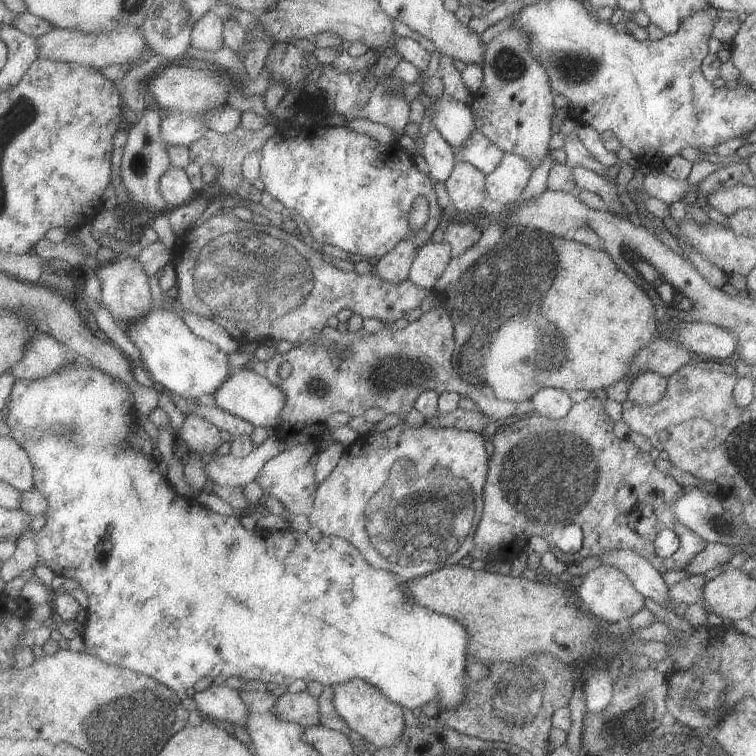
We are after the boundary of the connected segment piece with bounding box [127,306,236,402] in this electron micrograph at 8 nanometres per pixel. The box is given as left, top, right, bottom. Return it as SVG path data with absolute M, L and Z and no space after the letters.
M156 306L146 319L135 321L128 327L127 333L140 348L143 354L141 363L155 384L173 397L178 394L188 400L194 398L212 402L214 394L236 372L236 369L232 370L228 354L220 346L201 338L177 312Z

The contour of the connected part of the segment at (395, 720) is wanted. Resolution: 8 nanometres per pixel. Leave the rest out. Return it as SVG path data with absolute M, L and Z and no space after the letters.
M354 678L350 682L336 686L335 700L338 712L348 720L353 730L363 735L379 749L401 743L406 728L404 706L388 698L378 686L366 682L364 678Z

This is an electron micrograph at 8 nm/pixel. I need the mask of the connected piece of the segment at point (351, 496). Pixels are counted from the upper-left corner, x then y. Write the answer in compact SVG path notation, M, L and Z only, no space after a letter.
M402 423L384 432L362 435L356 444L346 447L344 458L332 476L322 483L322 486L319 486L316 492L316 510L310 517L310 524L320 528L324 535L347 538L362 550L362 554L365 554L366 560L372 566L391 570L398 579L404 582L414 582L416 578L426 576L427 570L440 570L446 566L456 565L476 548L476 535L484 520L486 486L489 484L490 465L492 464L490 452L488 452L488 441L481 432L458 428L436 428L428 423L424 423L417 429Z

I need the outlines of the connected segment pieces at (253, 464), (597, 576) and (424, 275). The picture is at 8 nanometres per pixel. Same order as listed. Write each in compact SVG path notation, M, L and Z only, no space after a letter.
M272 435L247 457L238 458L236 454L226 450L208 458L207 467L210 477L217 483L246 488L262 474L264 466L284 450L288 450L286 439Z
M603 565L590 570L582 576L582 584L574 588L577 598L589 612L595 614L598 619L609 622L626 623L628 618L634 616L644 608L645 596L636 590L633 582L618 568Z
M430 242L420 249L420 253L411 271L411 280L417 286L430 291L436 290L442 276L453 262L453 247L446 242Z

